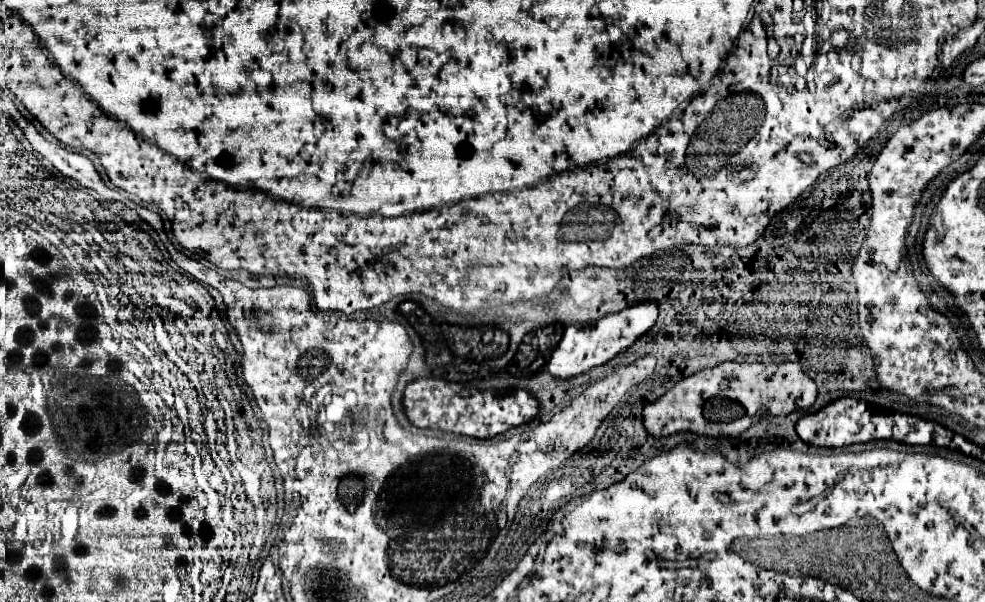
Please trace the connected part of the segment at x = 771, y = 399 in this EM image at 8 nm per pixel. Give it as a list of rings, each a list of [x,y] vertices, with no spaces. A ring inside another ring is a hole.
[[[798,361],[788,363],[718,363],[710,369],[698,371],[670,391],[666,391],[654,403],[644,407],[646,431],[654,437],[668,437],[678,431],[694,431],[710,437],[740,435],[762,415],[788,415],[794,409],[808,409],[816,401],[816,383],[810,379]],[[712,397],[728,397],[744,407],[740,417],[728,421],[710,421],[704,415],[704,405]]]

